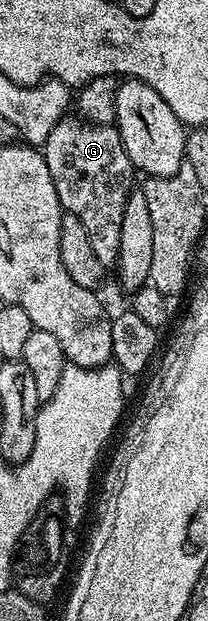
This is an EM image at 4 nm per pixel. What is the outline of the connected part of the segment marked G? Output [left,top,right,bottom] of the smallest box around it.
[42,116,134,268]

